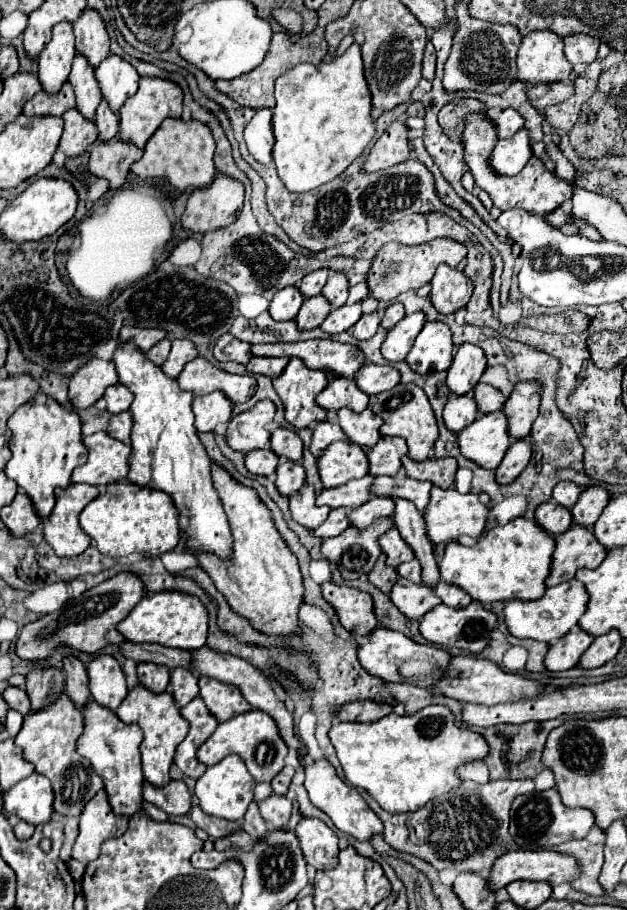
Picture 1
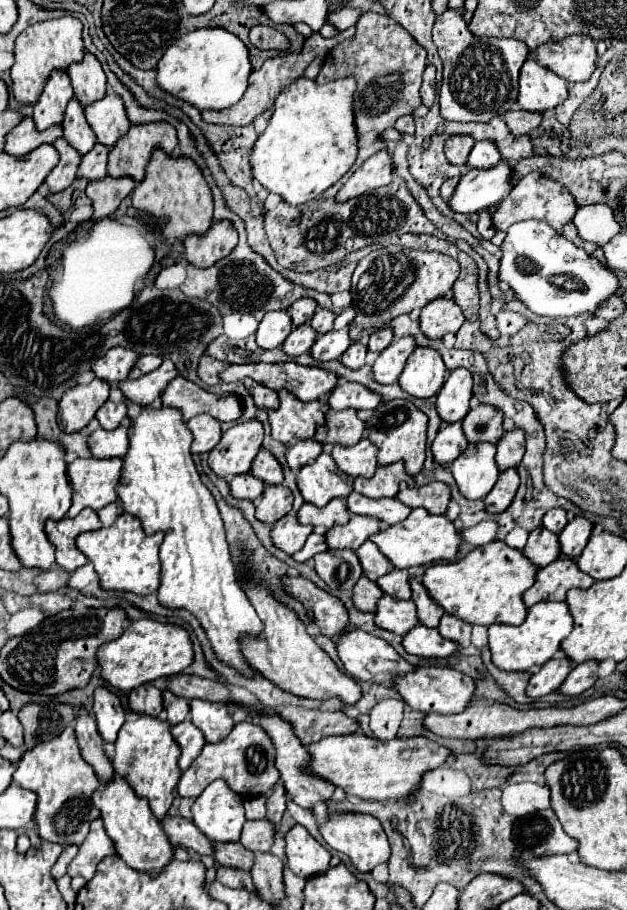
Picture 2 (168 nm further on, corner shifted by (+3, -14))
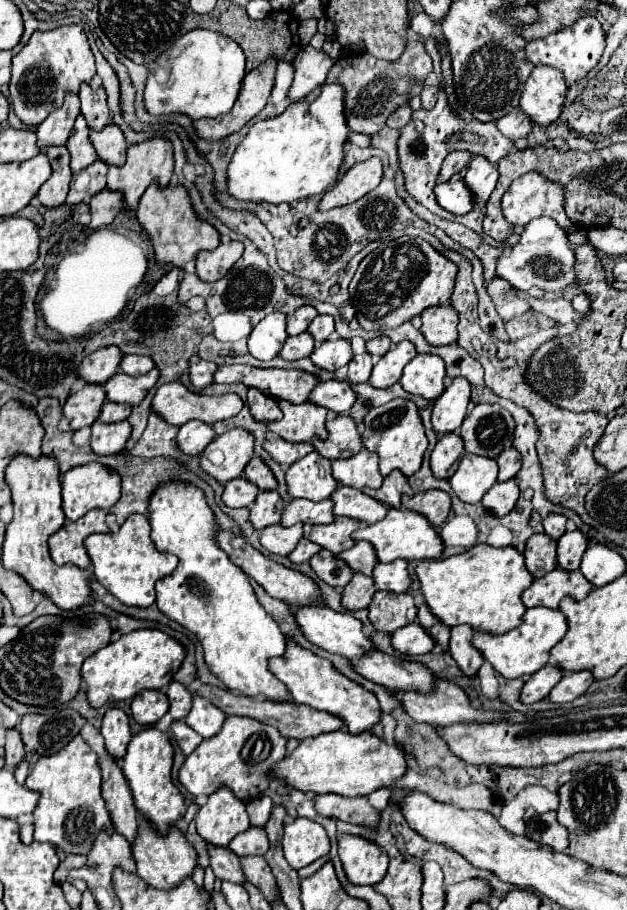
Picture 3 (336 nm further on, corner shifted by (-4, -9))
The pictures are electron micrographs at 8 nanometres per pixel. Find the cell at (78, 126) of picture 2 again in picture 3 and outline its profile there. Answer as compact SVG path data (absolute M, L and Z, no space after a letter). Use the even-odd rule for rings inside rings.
M83 115L77 117L73 133L67 141L67 149L71 153L71 169L73 173L79 173L81 169L89 167L97 157L95 157L95 149L91 149L91 141L89 141L89 129L87 123L83 121Z

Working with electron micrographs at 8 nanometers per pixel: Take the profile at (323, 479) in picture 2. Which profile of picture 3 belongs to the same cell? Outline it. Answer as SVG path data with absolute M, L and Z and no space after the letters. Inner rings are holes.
M313 451L285 471L285 481L291 497L309 501L323 501L339 487L331 477L331 463Z

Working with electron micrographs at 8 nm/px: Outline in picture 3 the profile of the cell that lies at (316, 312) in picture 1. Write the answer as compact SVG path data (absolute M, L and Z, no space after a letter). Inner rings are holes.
M305 331L301 335L287 337L287 341L285 341L283 349L279 351L279 355L285 361L297 361L297 359L303 359L303 357L309 357L313 347L315 347L315 341L311 341L311 335Z

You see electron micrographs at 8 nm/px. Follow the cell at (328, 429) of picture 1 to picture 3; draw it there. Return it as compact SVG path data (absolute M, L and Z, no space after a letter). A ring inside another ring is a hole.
M267 431L265 441L263 441L263 449L273 457L273 461L277 461L283 467L289 467L291 463L295 463L299 457L305 457L305 453L311 453L311 445L309 443L299 443L299 445L291 445L289 441L279 441L279 437L275 437L273 433Z

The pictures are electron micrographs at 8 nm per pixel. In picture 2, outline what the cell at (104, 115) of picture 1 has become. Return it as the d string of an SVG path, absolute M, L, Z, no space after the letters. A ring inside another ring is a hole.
M96 142L94 148L82 156L78 176L84 176L88 180L98 180L106 176L106 170L108 170L108 146Z

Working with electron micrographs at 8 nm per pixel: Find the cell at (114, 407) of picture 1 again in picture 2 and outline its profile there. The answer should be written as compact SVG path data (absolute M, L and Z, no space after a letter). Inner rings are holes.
M104 402L96 412L96 418L104 430L114 430L126 420L126 402Z

